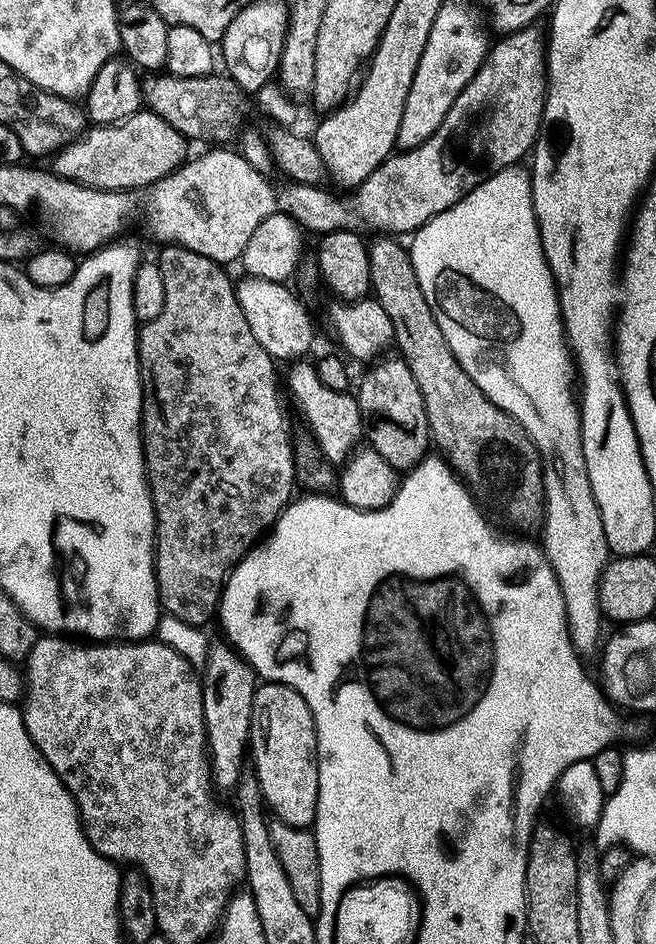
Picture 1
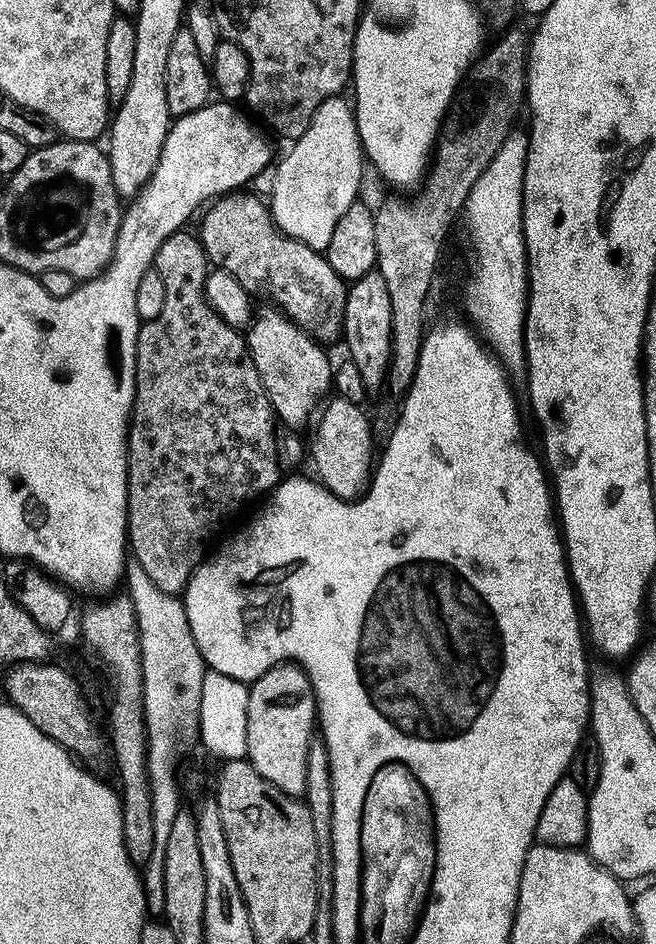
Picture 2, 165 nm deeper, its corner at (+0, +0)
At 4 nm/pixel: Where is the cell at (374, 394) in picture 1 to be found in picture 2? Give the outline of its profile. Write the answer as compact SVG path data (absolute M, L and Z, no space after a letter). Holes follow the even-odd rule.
M373 270L362 274L362 278L351 281L347 285L347 296L345 298L345 308L342 311L343 329L342 341L348 347L347 359L358 366L358 374L362 374L362 382L365 389L385 387L388 378L388 363L392 353L392 311L390 310L390 290L386 287L386 278L378 270Z

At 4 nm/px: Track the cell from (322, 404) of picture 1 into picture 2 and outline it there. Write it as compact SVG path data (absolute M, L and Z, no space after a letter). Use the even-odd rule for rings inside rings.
M267 306L255 313L246 328L248 353L252 356L254 366L262 378L262 386L266 390L268 400L272 403L273 413L281 425L288 428L300 428L308 419L311 421L312 407L319 405L334 388L334 364L328 361L321 345L303 331L290 317L275 306Z

